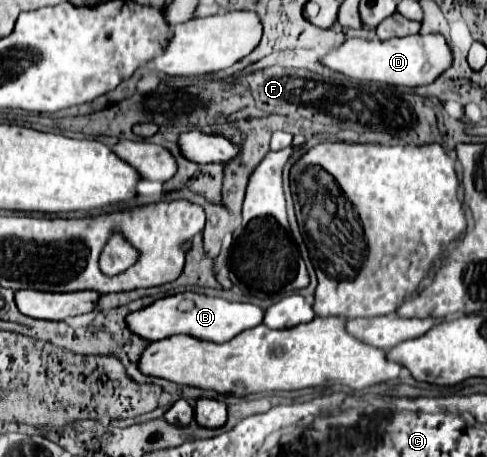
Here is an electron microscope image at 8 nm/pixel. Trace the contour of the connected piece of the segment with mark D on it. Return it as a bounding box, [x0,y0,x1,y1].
[323,35,453,87]

